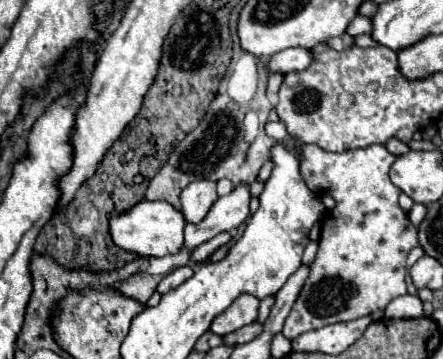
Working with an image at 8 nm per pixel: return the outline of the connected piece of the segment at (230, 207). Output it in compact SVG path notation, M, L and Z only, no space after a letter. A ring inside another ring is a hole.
M239 184L231 194L219 198L199 224L185 224L183 246L195 250L213 236L235 230L239 224L247 220L247 216L249 216L249 186Z

